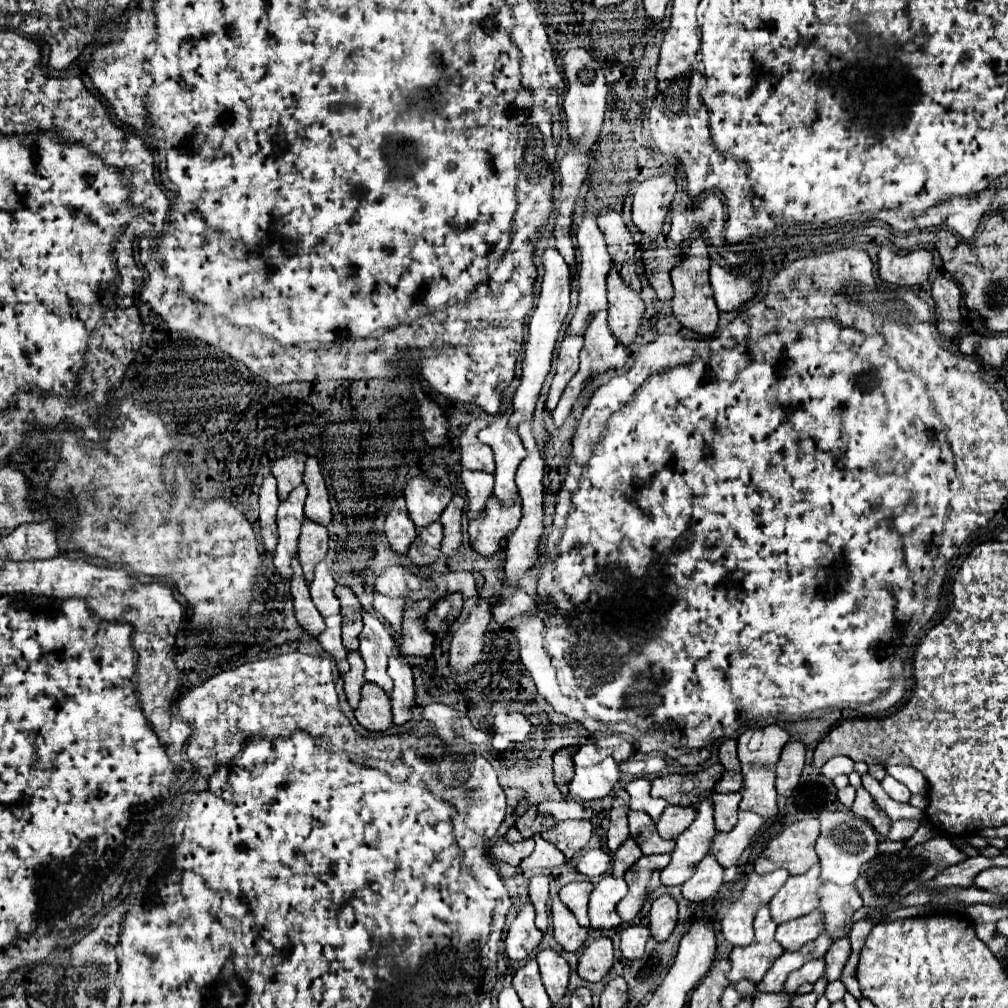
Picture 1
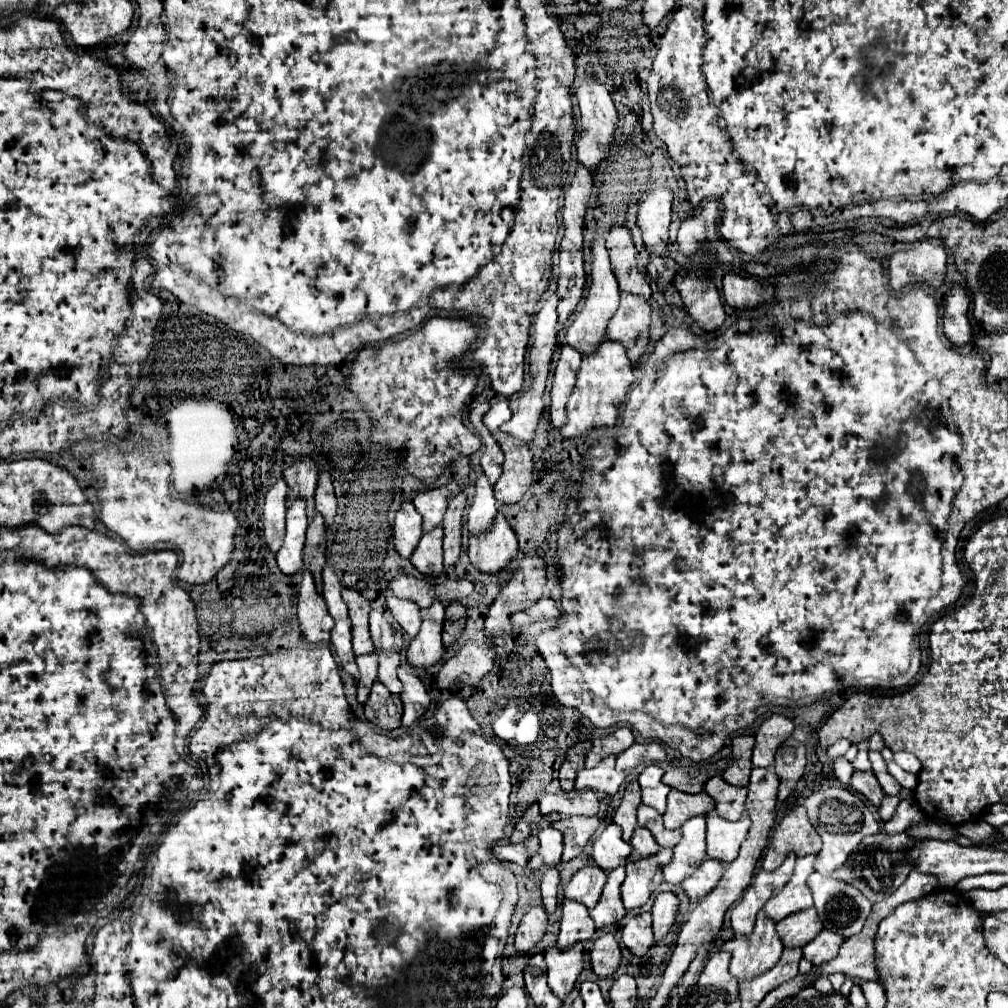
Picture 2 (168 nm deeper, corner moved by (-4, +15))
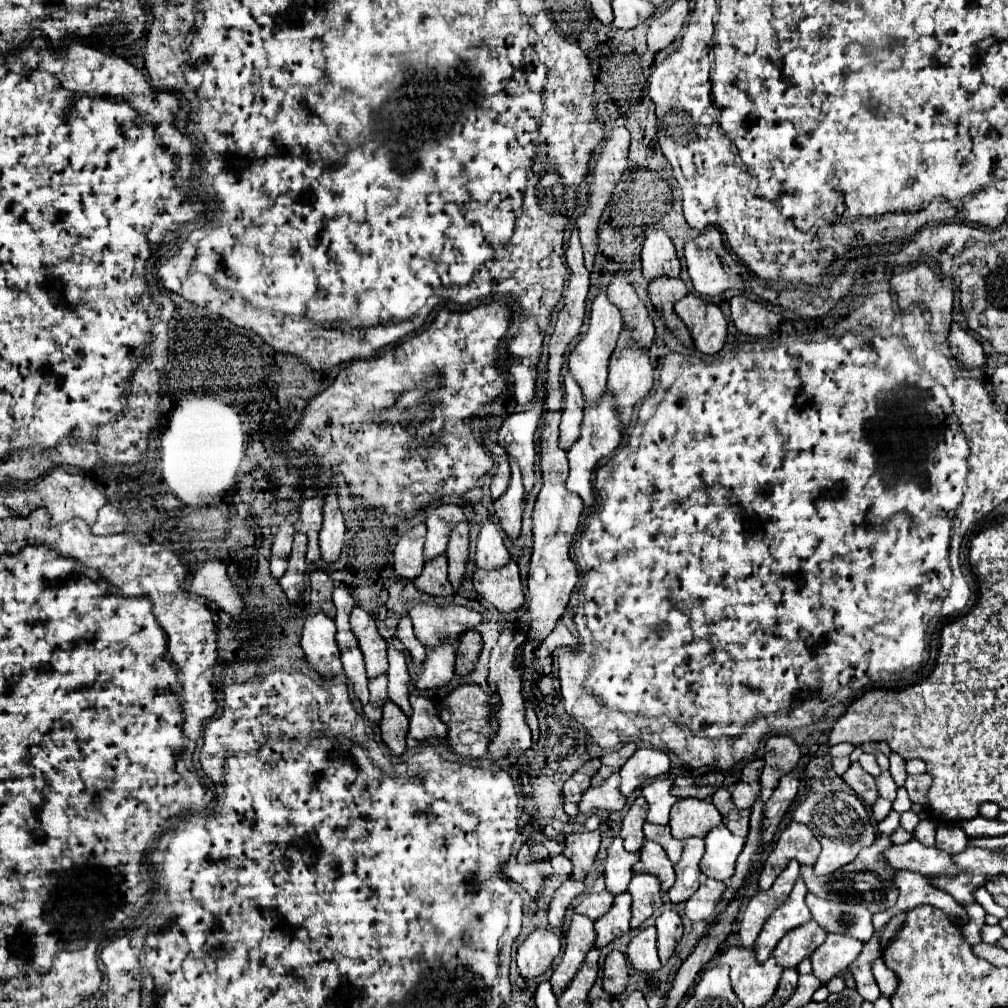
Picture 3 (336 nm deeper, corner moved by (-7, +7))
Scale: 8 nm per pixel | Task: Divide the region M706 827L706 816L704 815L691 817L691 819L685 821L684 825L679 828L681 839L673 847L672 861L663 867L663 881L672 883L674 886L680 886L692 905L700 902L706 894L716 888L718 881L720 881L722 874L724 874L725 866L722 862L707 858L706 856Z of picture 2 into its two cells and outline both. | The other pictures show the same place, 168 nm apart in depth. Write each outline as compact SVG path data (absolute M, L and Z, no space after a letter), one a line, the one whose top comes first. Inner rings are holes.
M706 816L691 817L679 828L680 842L673 847L671 863L663 867L663 881L681 886L682 881L694 874L706 856Z
M705 858L705 861L697 866L694 874L682 881L680 887L684 890L692 905L700 902L706 894L716 888L718 881L724 874L724 868L725 866L721 861Z

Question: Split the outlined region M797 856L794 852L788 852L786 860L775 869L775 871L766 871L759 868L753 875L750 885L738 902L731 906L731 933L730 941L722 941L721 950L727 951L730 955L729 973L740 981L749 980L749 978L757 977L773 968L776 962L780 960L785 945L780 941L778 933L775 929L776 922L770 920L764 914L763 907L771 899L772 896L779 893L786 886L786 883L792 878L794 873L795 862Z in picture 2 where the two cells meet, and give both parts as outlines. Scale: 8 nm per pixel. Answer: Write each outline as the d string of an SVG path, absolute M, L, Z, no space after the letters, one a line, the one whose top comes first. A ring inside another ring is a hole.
M788 852L786 860L775 869L766 871L759 868L753 875L750 885L738 902L731 906L731 933L732 935L749 935L756 924L758 912L772 896L779 893L792 878L797 856L794 852Z
M761 910L752 933L732 935L730 941L722 941L721 950L731 955L729 973L738 982L761 975L780 960L785 945L780 941L775 925L776 922L770 920L764 910Z

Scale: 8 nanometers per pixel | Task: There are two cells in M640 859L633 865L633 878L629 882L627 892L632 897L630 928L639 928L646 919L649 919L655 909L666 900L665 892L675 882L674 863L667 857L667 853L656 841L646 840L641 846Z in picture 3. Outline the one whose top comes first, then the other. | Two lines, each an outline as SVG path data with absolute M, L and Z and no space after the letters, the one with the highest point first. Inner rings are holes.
M646 840L641 846L640 859L633 865L636 873L652 873L660 879L662 891L665 893L675 882L674 863L667 857L667 853L656 841Z
M652 873L633 874L627 892L632 897L630 928L639 928L666 900L659 877Z

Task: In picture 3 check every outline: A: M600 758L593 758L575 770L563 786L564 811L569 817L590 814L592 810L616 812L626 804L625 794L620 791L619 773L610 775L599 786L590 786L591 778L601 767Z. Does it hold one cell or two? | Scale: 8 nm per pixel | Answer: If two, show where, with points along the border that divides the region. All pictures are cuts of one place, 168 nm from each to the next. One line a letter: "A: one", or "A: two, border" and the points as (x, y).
A: two, border (590, 786), (580, 796), (577, 806), (580, 813)

